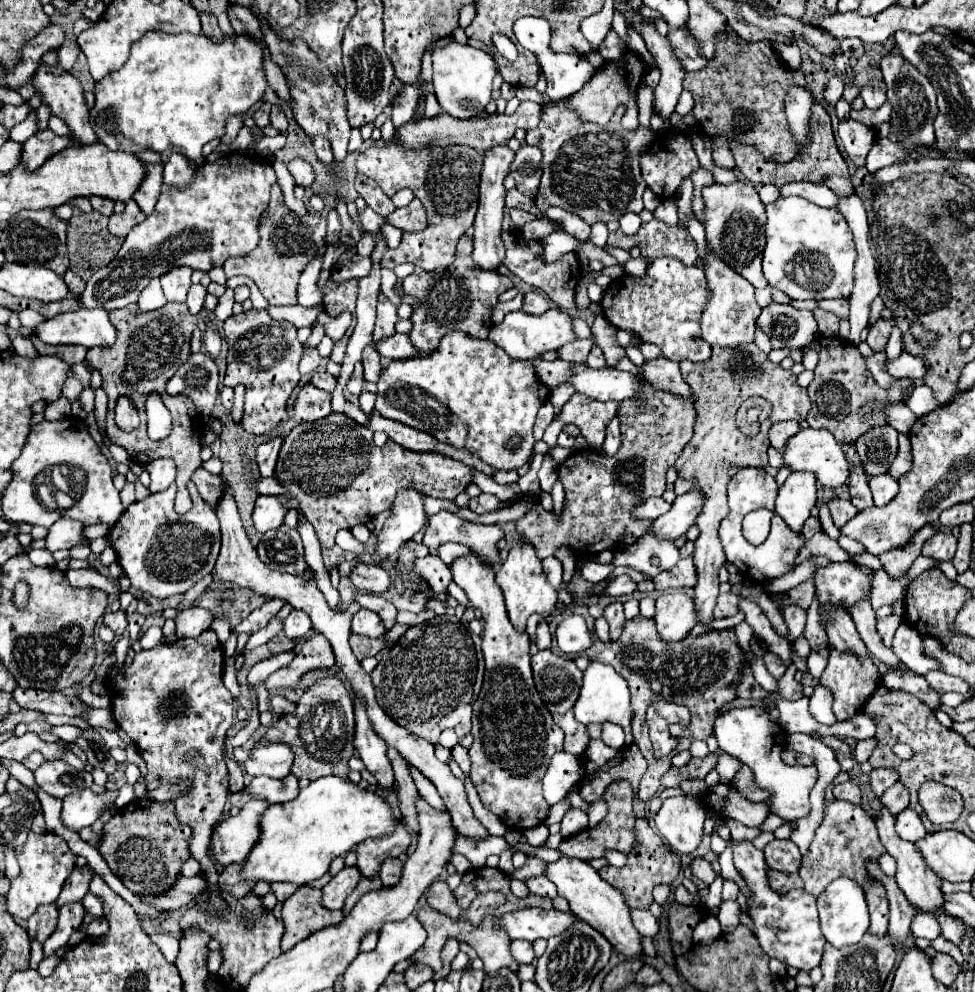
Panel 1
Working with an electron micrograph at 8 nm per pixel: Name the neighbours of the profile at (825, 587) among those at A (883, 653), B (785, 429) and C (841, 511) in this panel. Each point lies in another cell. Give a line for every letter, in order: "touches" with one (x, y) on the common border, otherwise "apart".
A: touches (856, 603)
B: apart
C: apart

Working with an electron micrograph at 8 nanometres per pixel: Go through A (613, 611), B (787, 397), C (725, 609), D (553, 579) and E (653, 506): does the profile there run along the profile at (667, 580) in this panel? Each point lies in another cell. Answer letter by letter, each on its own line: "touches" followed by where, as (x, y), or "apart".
A: apart
B: touches (695, 571)
C: apart
D: apart
E: apart

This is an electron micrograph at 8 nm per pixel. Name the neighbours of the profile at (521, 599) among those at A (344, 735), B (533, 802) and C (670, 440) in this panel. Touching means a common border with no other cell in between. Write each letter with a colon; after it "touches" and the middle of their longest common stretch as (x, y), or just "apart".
A: apart
B: touches (504, 604)
C: touches (533, 548)

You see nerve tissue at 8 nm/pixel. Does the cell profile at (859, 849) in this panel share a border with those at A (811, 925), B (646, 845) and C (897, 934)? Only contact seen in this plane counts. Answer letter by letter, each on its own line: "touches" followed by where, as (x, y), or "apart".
A: touches (808, 893)
B: apart
C: touches (885, 890)

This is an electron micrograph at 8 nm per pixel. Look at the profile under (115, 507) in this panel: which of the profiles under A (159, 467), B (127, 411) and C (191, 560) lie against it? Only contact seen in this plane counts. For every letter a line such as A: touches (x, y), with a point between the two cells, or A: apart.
A: apart
B: apart
C: touches (119, 516)

